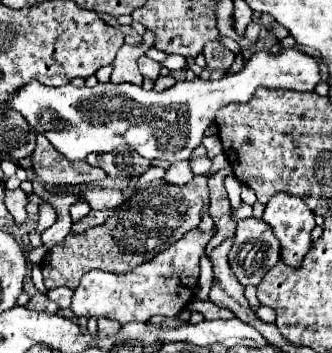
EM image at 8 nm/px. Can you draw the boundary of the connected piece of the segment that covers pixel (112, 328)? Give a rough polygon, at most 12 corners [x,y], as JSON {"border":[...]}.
{"border":[[100,317],[97,327],[103,334],[115,334],[121,325]]}

